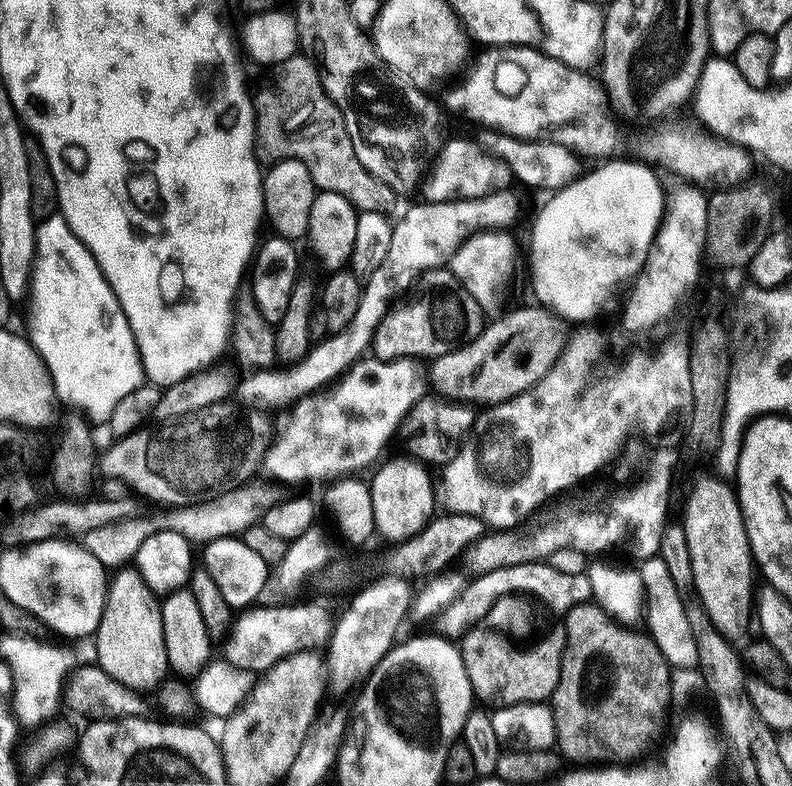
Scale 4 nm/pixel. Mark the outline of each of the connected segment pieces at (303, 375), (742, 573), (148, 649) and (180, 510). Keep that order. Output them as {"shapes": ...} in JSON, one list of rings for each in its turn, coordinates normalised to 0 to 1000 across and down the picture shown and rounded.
{"shapes":[[[[620,244],[609,252],[592,254],[564,254],[563,257],[529,257],[521,265],[515,265],[495,286],[492,313],[489,314],[487,328],[472,342],[455,369],[455,383],[447,405],[431,422],[420,422],[403,438],[395,436],[389,449],[376,459],[355,468],[356,471],[323,471],[302,485],[301,504],[304,510],[314,509],[314,515],[333,517],[340,514],[348,519],[352,514],[367,515],[412,489],[434,477],[451,458],[456,457],[468,444],[475,416],[482,405],[496,391],[501,379],[509,378],[524,363],[537,346],[548,341],[562,340],[571,326],[601,295],[620,295],[622,293],[641,293],[657,275],[657,260],[652,254],[641,254],[643,246]]],[[[904,603],[898,604],[886,607],[875,618],[874,627],[869,631],[869,644],[864,649],[861,665],[866,690],[871,695],[871,720],[876,725],[879,760],[886,766],[891,781],[896,781],[896,791],[902,791],[902,796],[917,813],[929,817],[933,816],[933,809],[943,810],[944,798],[948,794],[951,798],[952,794],[952,748],[949,753],[952,714],[929,622],[918,609]]],[[[167,720],[153,721],[140,734],[136,760],[129,776],[129,791],[119,805],[119,840],[124,849],[139,858],[139,863],[149,863],[149,868],[178,883],[201,877],[215,855],[210,837],[210,812],[205,807],[202,771],[198,754],[184,746],[178,729]]],[[[314,613],[307,616],[304,621],[279,626],[266,634],[254,635],[249,640],[223,645],[221,649],[212,649],[208,656],[173,654],[163,656],[160,662],[124,669],[124,674],[114,674],[114,679],[104,683],[104,691],[124,710],[124,715],[129,715],[134,725],[146,725],[170,714],[174,695],[179,695],[179,690],[189,684],[189,679],[203,674],[229,677],[239,690],[247,695],[256,695],[282,682],[302,683],[311,673],[330,665],[333,660],[333,650],[351,635],[351,627],[341,617],[323,615]]]]}

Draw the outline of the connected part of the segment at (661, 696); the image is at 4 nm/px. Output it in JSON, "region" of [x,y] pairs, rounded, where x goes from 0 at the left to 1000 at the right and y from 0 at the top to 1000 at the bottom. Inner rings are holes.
{"region":[[[744,766],[731,768],[720,775],[711,785],[710,796],[715,802],[715,822],[712,823],[712,836],[710,837],[710,852],[705,863],[705,873],[699,878],[694,892],[694,899],[699,908],[699,924],[702,925],[701,950],[713,968],[723,967],[727,975],[793,975],[803,967],[833,935],[838,931],[838,905],[843,901],[843,894],[851,889],[848,878],[850,851],[841,842],[836,827],[823,816],[822,809],[808,802],[799,802],[789,796],[783,790],[769,784],[756,768]]]}

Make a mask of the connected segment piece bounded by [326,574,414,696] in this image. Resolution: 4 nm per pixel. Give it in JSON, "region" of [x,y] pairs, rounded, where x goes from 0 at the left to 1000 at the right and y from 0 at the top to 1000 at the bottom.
{"region":[[[484,732],[471,737],[423,790],[419,813],[412,821],[412,875],[415,882],[434,885],[444,874],[458,872],[465,859],[501,818],[510,788],[516,788],[523,748],[506,733]]]}

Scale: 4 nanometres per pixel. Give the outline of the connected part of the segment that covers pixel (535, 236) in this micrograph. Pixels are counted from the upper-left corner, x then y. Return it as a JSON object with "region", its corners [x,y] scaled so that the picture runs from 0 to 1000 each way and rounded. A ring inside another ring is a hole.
{"region":[[[773,201],[759,214],[753,214],[749,219],[739,218],[725,232],[720,232],[713,239],[703,239],[696,246],[697,249],[682,265],[682,271],[677,275],[677,281],[672,285],[672,307],[667,310],[667,331],[672,335],[672,372],[677,375],[676,385],[701,397],[708,408],[732,407],[727,410],[745,410],[750,402],[755,401],[763,392],[763,385],[782,369],[783,365],[792,363],[802,356],[806,347],[813,341],[813,335],[818,327],[818,319],[823,312],[823,304],[828,302],[828,293],[833,286],[833,279],[838,275],[838,256],[841,252],[840,240],[833,240],[833,229],[822,219],[824,215],[817,207],[807,206],[802,209],[798,204],[783,204]]]}

